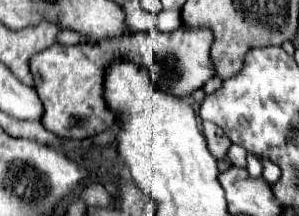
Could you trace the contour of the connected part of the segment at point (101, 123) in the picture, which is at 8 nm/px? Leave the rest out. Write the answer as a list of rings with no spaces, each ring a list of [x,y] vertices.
[[[177,28],[173,32],[135,32],[119,38],[105,38],[99,44],[77,44],[51,48],[31,58],[31,72],[37,82],[37,94],[45,106],[41,124],[59,138],[89,138],[117,122],[117,112],[105,104],[105,70],[115,60],[129,60],[151,72],[155,86],[175,96],[191,96],[215,76],[211,62],[211,42],[215,36],[207,28]]]

